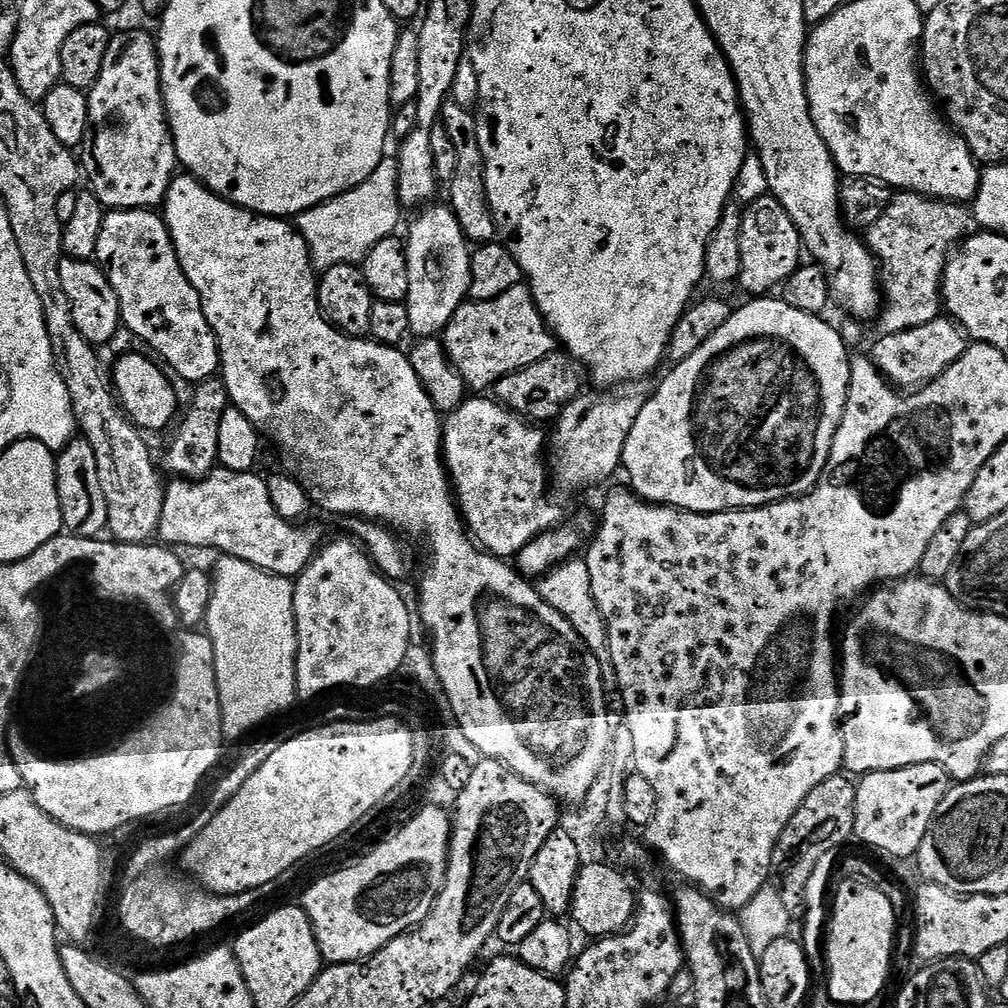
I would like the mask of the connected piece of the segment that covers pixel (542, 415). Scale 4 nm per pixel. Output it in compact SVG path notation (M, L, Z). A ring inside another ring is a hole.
M553 354L534 362L534 366L526 366L514 374L506 374L506 378L502 378L494 385L494 396L504 407L529 422L544 422L540 420L552 422L560 415L560 409L581 395L580 376L582 380L581 369L571 356Z

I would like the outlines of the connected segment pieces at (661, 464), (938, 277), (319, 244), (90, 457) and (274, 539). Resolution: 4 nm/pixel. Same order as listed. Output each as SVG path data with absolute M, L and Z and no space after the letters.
M752 298L741 308L737 307L732 317L722 325L698 350L694 350L681 364L675 365L672 373L660 384L656 393L649 395L644 409L638 414L630 434L626 438L626 450L622 461L623 471L632 479L631 491L641 500L657 506L682 508L686 512L730 512L745 508L763 508L765 504L776 504L779 500L790 500L805 496L820 480L828 455L832 452L834 434L848 397L850 382L850 349L844 344L839 331L828 325L824 318L811 316L802 310L794 310L783 298Z
M901 191L893 195L892 204L884 211L882 218L878 218L878 222L874 222L866 232L866 243L882 269L882 292L886 297L886 307L879 317L878 324L884 327L883 335L893 336L902 330L926 326L926 322L941 315L944 269L947 268L954 249L969 235L968 227L973 227L973 224L974 217L963 203L934 200L918 192Z
M385 158L374 174L358 187L327 200L306 214L310 237L310 255L317 269L332 268L335 264L356 264L378 242L397 231L402 205L398 194L398 163Z
M73 438L56 456L60 522L69 537L95 540L108 527L106 494L102 494L102 481L98 478L101 471L102 461L94 454L94 446L83 438Z
M217 467L215 470L203 476L200 480L185 480L183 478L173 479L164 490L164 501L162 502L162 518L160 519L160 530L158 533L159 539L168 546L180 546L176 544L185 544L188 548L217 548L220 554L224 556L233 556L242 562L254 565L255 568L260 568L264 572L270 572L274 576L283 576L285 578L295 578L303 572L304 568L312 557L317 555L318 543L316 544L316 536L312 532L307 532L306 529L300 528L304 526L297 526L291 520L284 520L283 517L276 512L274 502L271 501L268 493L267 479L262 475L256 476L255 471L251 472L232 472L229 468Z

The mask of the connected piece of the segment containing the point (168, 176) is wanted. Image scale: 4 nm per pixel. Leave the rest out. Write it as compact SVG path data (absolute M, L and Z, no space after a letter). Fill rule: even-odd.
M117 31L106 50L102 74L87 98L92 160L96 163L91 191L108 210L152 210L163 205L178 161L176 143L168 127L168 112L164 108L157 37L148 32Z

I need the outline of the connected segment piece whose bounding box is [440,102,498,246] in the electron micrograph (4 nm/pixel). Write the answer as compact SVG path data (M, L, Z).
M449 102L440 111L440 120L446 134L450 134L450 142L454 142L454 150L458 150L458 167L454 170L454 178L447 181L446 184L449 200L447 203L450 205L452 213L458 218L458 226L462 226L464 237L469 242L476 246L491 244L497 239L498 233L486 194L484 155L482 146L478 146L477 117L469 109Z

